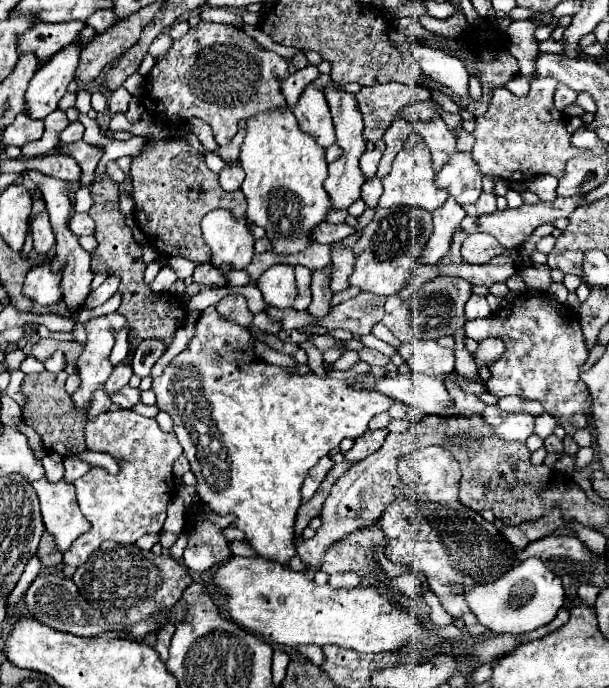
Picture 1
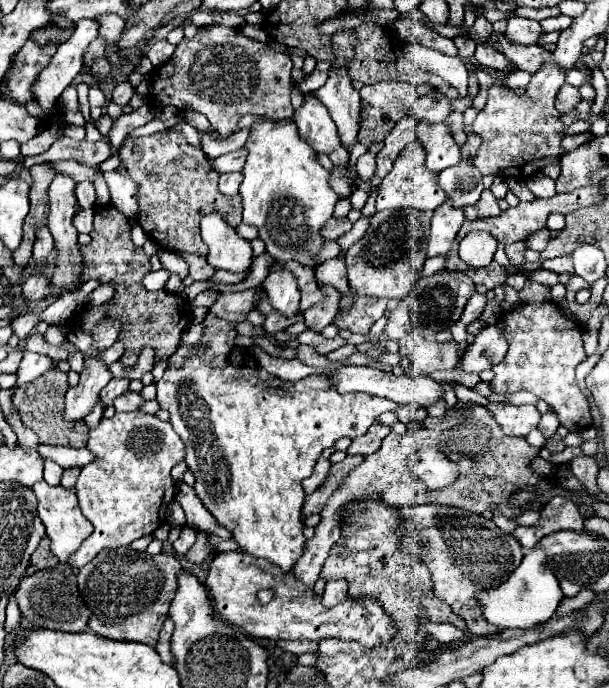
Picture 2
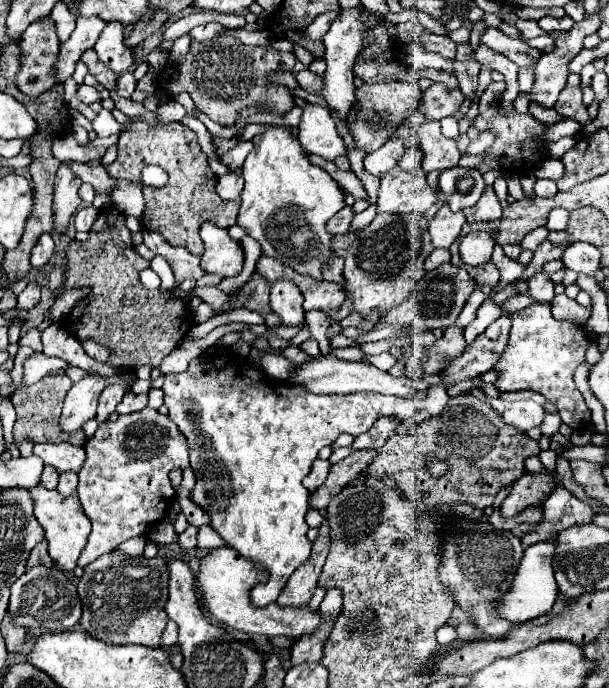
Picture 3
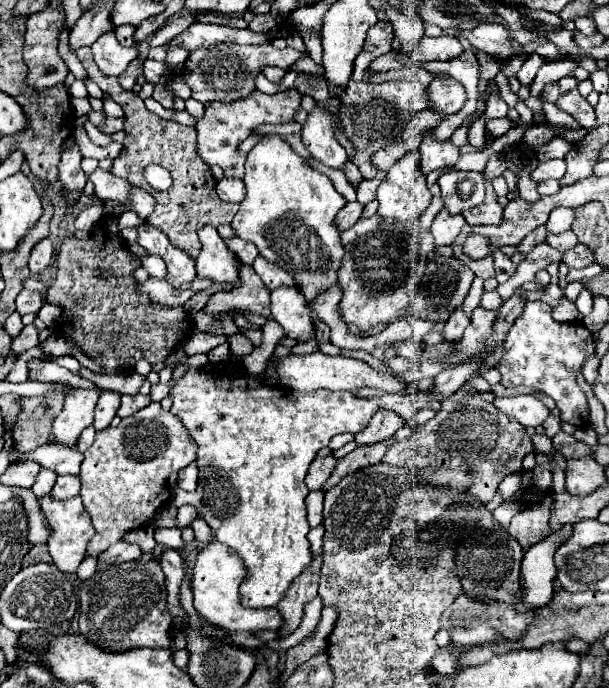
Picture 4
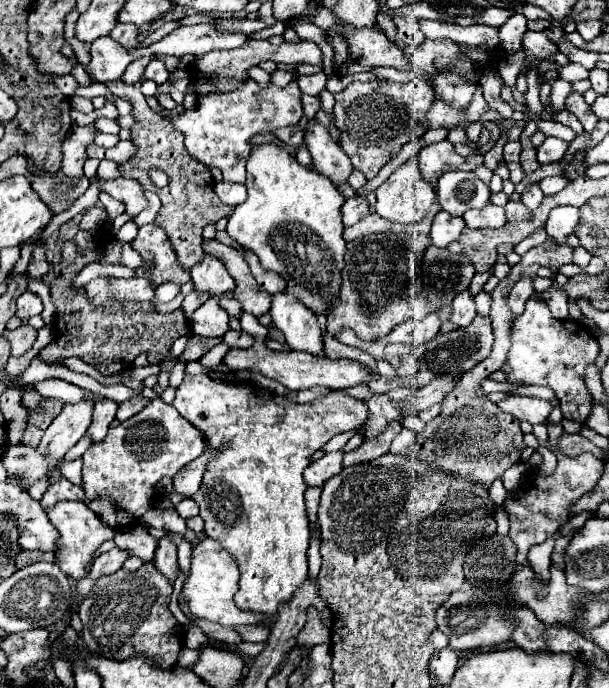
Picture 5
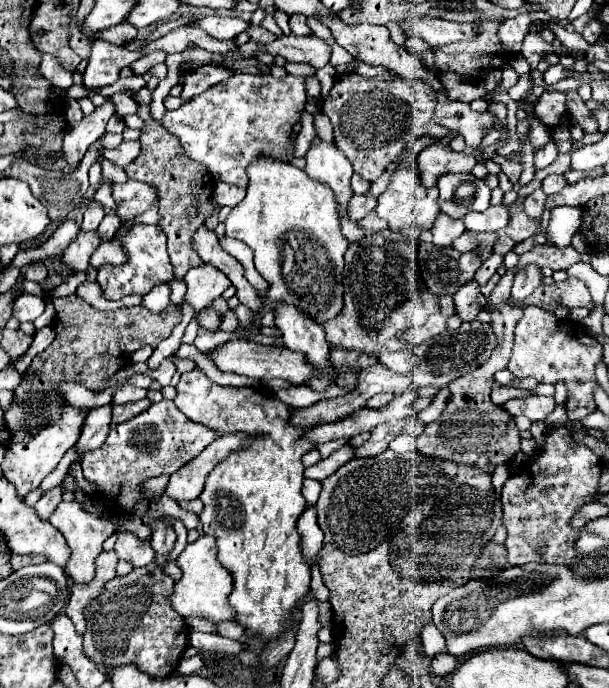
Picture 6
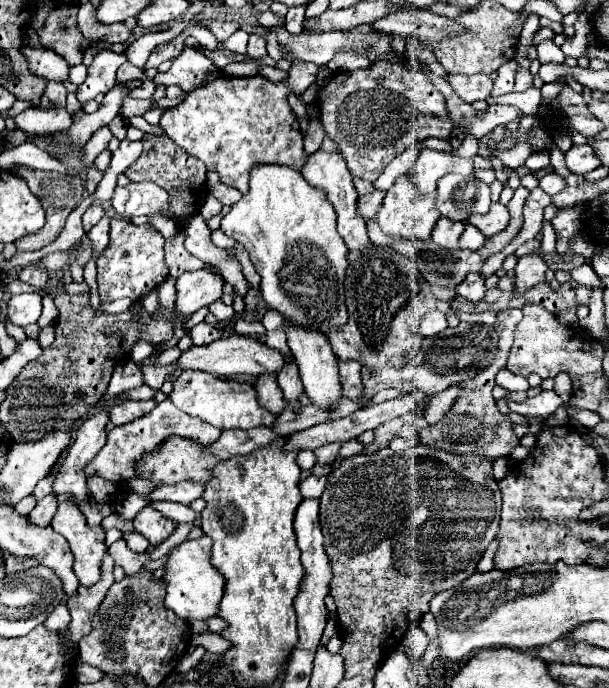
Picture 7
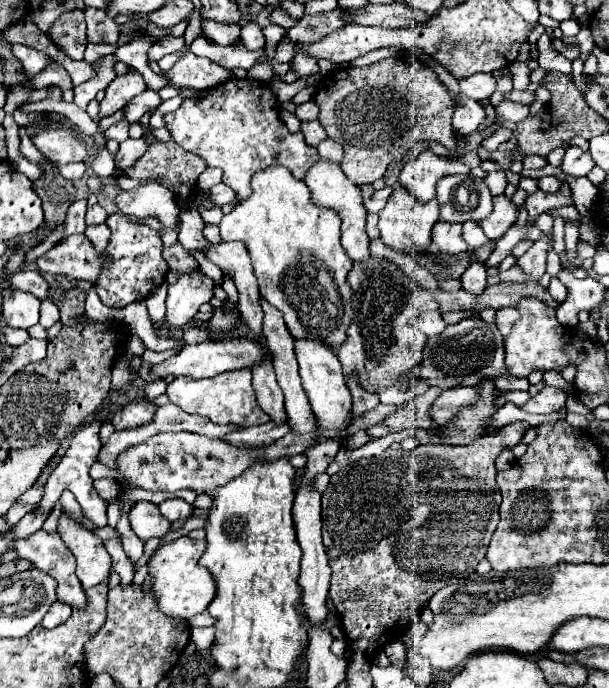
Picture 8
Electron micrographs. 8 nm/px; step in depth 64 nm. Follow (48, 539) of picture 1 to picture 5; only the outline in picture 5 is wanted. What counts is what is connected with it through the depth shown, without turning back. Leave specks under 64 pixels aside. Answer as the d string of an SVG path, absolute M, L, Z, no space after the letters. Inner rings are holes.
M20 552L16 556L16 568L24 568L28 564L34 562L54 562L54 554L52 552Z

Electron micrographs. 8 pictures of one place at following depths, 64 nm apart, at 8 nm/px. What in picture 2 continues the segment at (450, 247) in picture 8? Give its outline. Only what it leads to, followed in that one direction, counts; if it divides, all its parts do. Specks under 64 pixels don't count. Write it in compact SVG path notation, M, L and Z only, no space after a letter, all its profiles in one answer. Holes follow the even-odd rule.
M446 200L440 208L434 210L432 226L430 226L430 242L428 256L446 254L464 222L464 212L460 208L452 208L452 202Z

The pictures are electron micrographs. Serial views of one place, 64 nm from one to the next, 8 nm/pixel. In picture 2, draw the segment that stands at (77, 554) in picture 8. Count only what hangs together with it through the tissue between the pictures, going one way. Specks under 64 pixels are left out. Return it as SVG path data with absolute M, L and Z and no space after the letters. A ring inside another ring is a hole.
M44 480L34 484L32 490L38 498L38 516L46 526L46 536L52 540L50 550L60 560L60 564L68 564L72 552L76 552L76 548L80 548L80 544L92 534L92 524L80 512L74 490L64 490L62 486L50 486Z

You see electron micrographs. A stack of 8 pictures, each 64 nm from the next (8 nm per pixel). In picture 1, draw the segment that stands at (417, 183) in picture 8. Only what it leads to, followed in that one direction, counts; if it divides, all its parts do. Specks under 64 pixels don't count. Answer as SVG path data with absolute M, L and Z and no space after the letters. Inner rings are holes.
M436 118L430 122L416 122L414 130L422 136L426 146L432 152L432 168L434 172L440 172L440 168L448 162L448 156L456 152L456 138L444 124L444 120Z

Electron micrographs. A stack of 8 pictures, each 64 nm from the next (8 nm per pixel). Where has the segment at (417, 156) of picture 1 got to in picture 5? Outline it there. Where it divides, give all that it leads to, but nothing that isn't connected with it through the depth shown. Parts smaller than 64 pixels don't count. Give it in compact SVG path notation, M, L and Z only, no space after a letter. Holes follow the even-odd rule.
M414 156L390 174L390 178L376 190L376 198L378 198L378 202L374 206L376 214L380 214L382 218L386 218L390 222L414 224L414 222L424 220L426 214L430 212L430 208L436 200L436 190L422 178L420 168L418 168L418 158Z

